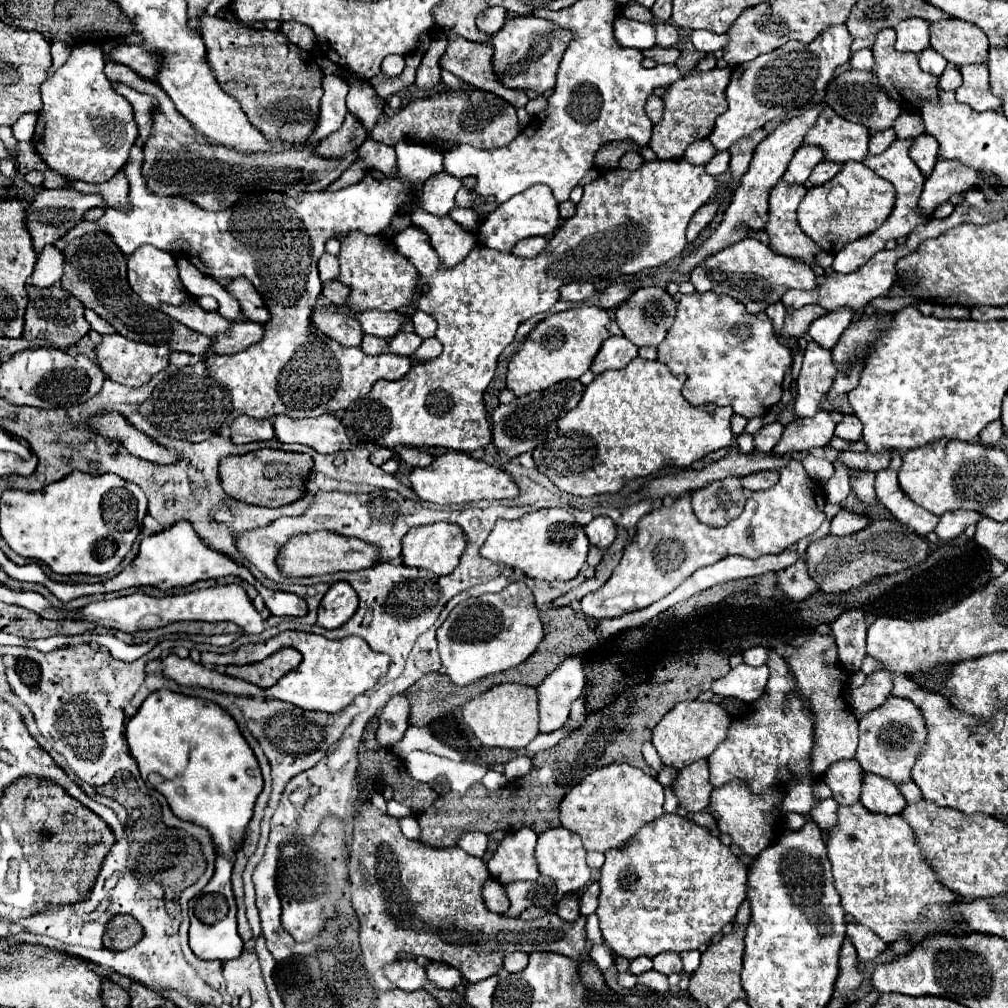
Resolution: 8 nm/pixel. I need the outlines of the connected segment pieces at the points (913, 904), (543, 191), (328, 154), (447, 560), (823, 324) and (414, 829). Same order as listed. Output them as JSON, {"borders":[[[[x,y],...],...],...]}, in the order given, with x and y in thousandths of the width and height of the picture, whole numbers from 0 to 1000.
{"borders":[[[[853,796],[847,800],[831,800],[831,819],[823,823],[819,831],[821,851],[825,855],[825,869],[829,883],[833,887],[833,897],[839,907],[845,909],[847,915],[861,919],[869,929],[873,929],[879,937],[889,935],[897,927],[901,927],[907,915],[913,915],[923,899],[946,895],[948,887],[933,877],[927,861],[919,855],[913,839],[909,837],[909,829],[903,817],[895,810],[877,810],[859,804]]],[[[532,183],[532,185],[512,192],[510,196],[502,198],[500,202],[496,202],[490,210],[486,210],[474,228],[474,238],[488,248],[508,250],[508,246],[516,238],[528,236],[528,234],[544,234],[554,224],[556,224],[556,212],[554,212],[554,200],[550,198],[548,188],[540,183]]],[[[343,113],[339,127],[335,127],[325,137],[319,137],[319,141],[310,145],[310,151],[313,151],[317,157],[337,157],[343,155],[347,149],[357,147],[363,135],[365,131],[359,121],[351,113]]],[[[433,518],[407,524],[401,532],[399,552],[403,562],[423,563],[435,571],[446,569],[462,544],[460,526],[454,520]]],[[[835,306],[835,308],[829,308],[829,310],[821,310],[821,312],[817,312],[815,315],[810,315],[804,321],[802,331],[815,345],[825,347],[827,341],[831,339],[831,335],[835,333],[835,329],[841,325],[843,317],[845,317],[845,308],[841,308],[841,306]]],[[[405,811],[398,813],[396,817],[397,823],[403,831],[407,831],[407,833],[415,833],[415,829],[417,829],[417,819],[415,819],[415,814],[413,812]]]]}

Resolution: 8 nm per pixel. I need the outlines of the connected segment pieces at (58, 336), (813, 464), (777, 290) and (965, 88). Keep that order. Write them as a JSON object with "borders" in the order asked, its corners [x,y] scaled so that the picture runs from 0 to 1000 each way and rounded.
{"borders":[[[[28,284],[28,306],[24,313],[24,337],[46,337],[54,345],[67,345],[75,341],[81,333],[89,329],[89,321],[83,315],[83,304],[63,286],[50,284],[50,286],[34,286]]],[[[802,450],[802,452],[796,456],[796,460],[798,460],[802,472],[804,472],[806,476],[810,476],[810,478],[819,478],[819,476],[823,476],[825,470],[827,470],[827,462],[825,462],[825,458],[808,454],[806,450]]],[[[738,236],[730,242],[720,244],[718,248],[712,248],[698,260],[694,260],[687,272],[685,280],[690,286],[690,290],[710,290],[710,292],[724,292],[732,300],[740,304],[744,312],[758,310],[764,302],[772,300],[780,288],[810,288],[810,272],[804,268],[804,264],[790,260],[790,258],[780,258],[778,254],[768,252],[762,244],[758,244],[750,236]]],[[[964,63],[954,65],[952,71],[956,73],[954,85],[948,89],[948,97],[954,103],[960,103],[968,111],[978,109],[992,109],[994,99],[984,93],[980,81],[980,65],[978,63]]]]}

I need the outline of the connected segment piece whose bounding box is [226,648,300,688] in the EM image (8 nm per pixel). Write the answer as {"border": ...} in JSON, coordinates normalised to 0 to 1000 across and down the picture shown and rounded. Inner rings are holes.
{"border":[[[278,643],[270,651],[260,657],[244,659],[244,661],[224,661],[224,669],[250,677],[258,683],[272,681],[280,671],[290,667],[298,659],[298,647],[292,643]]]}

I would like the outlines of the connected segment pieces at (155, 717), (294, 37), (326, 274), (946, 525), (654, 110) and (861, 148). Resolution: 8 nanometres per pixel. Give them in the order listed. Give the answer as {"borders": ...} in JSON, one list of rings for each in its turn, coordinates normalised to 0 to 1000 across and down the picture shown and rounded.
{"borders":[[[[159,683],[151,687],[143,694],[135,710],[127,714],[125,734],[129,740],[129,748],[139,762],[141,774],[165,790],[171,806],[177,812],[206,821],[214,841],[218,841],[222,847],[230,847],[240,837],[262,774],[250,742],[238,728],[234,714],[220,700],[208,694],[181,690],[167,683]]],[[[280,22],[278,26],[278,32],[284,34],[284,38],[298,46],[300,50],[312,50],[313,48],[313,38],[312,38],[312,32],[304,26],[298,26],[296,22]]],[[[319,252],[319,256],[315,258],[315,268],[317,268],[317,276],[319,280],[331,280],[335,278],[335,272],[337,272],[337,262],[335,262],[335,256],[329,254],[329,252]]],[[[946,506],[933,512],[933,518],[929,520],[927,528],[933,536],[944,536],[950,534],[962,520],[968,520],[974,514],[974,510],[964,506]]],[[[645,95],[643,97],[643,101],[641,101],[641,113],[643,113],[643,117],[649,121],[649,123],[653,123],[655,119],[657,119],[657,113],[659,113],[659,101],[657,101],[657,97],[655,95]]],[[[819,105],[808,127],[800,133],[798,143],[808,143],[817,149],[817,157],[823,161],[855,161],[861,153],[863,131],[855,123],[845,123],[833,117],[823,105]]]]}

